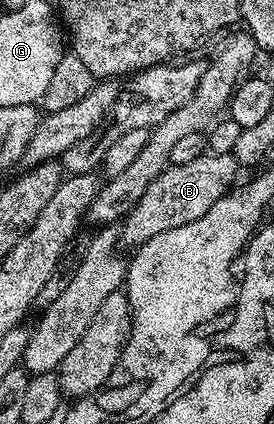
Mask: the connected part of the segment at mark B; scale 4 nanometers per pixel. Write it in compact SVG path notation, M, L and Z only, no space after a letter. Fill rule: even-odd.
M206 154L195 158L195 162L170 164L147 186L143 198L135 202L135 206L126 214L119 228L119 240L122 245L140 246L155 238L155 234L163 234L163 230L171 230L175 226L183 226L187 222L195 222L195 218L203 218L215 202L234 187L239 165L231 154Z

